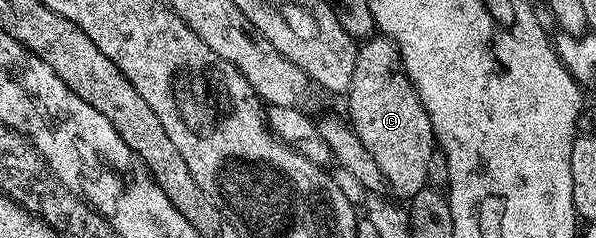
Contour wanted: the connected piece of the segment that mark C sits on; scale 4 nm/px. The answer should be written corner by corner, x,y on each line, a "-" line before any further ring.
372,36
359,46
357,64
353,64
353,80
347,89
345,101
349,125
354,130
357,140
361,140
361,144
365,146
365,152
369,152
369,156
373,156
373,160
377,162
377,168
381,168
386,189
392,190
396,194
394,195
396,199
412,199
417,192
421,192
427,186
429,160
437,153
437,143
433,124
413,84
403,71
403,64
399,61
399,49
389,38

